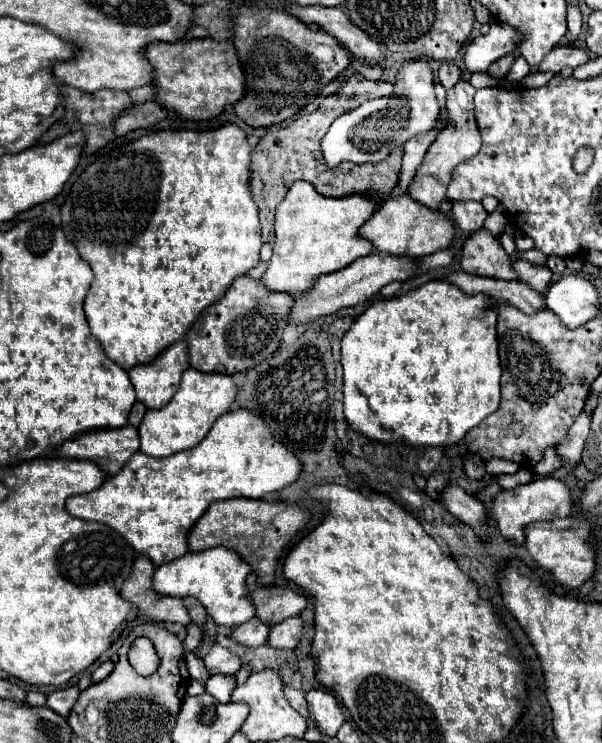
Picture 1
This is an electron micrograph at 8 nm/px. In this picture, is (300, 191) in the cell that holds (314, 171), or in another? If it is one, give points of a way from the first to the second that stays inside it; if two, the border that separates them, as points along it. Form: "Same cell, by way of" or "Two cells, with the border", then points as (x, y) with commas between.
Two cells, with the border (275, 240), (276, 209), (290, 190), (290, 187), (297, 180), (309, 181), (318, 190), (318, 193), (326, 197), (344, 198), (352, 195), (364, 195)

